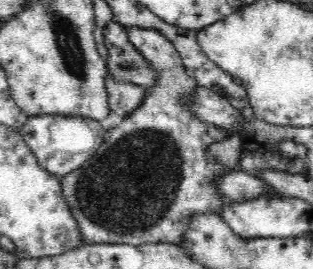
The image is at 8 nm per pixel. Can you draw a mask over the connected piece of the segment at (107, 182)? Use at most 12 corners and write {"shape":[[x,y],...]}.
{"shape":[[170,39],[141,107],[60,185],[84,242],[180,246],[230,202]]}

